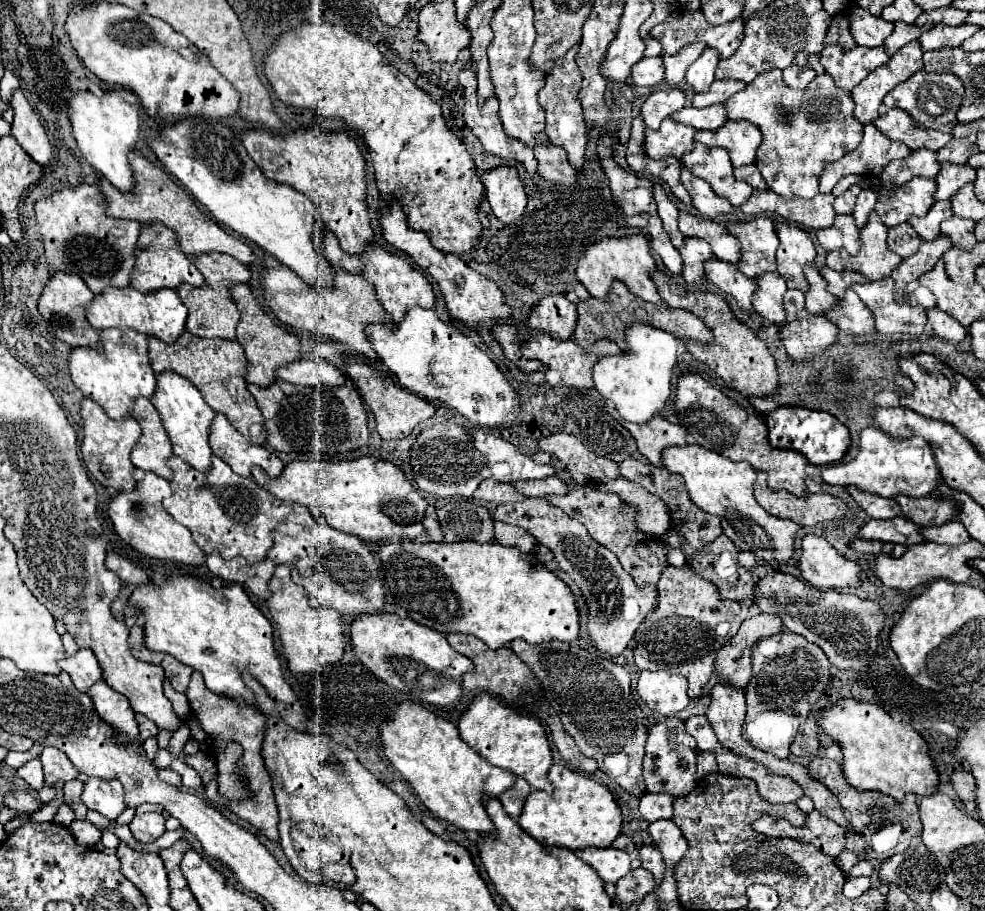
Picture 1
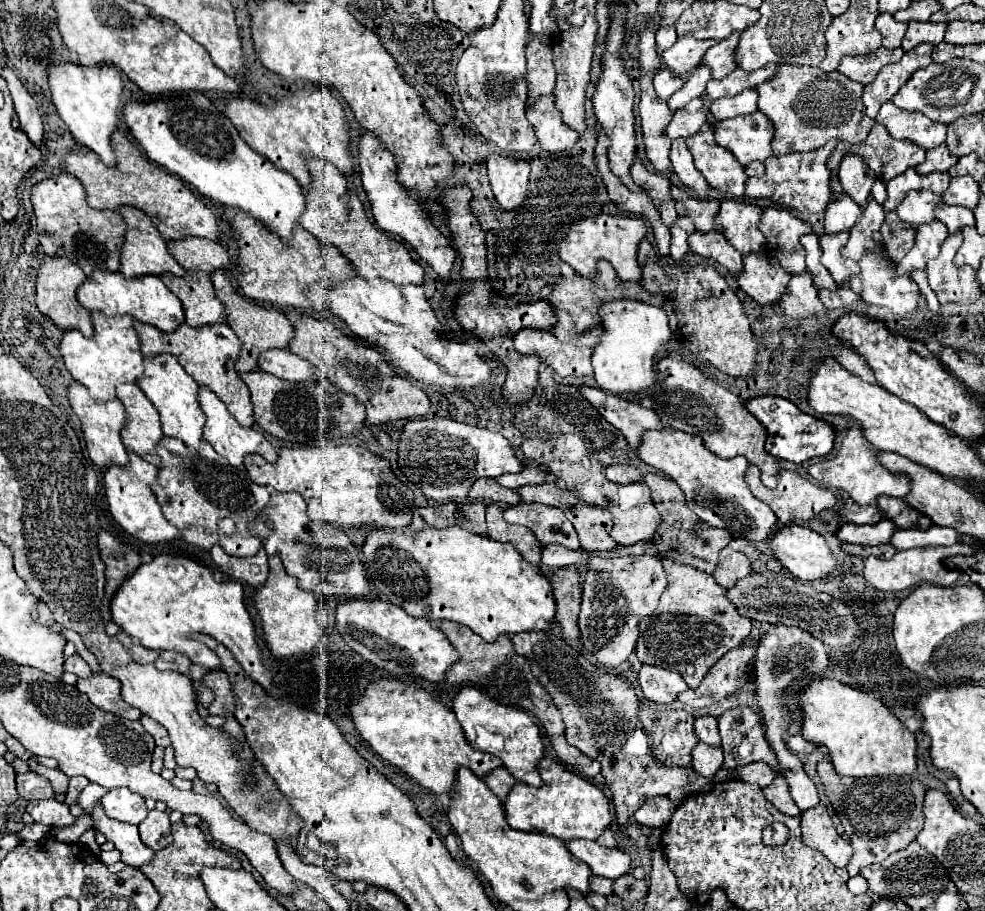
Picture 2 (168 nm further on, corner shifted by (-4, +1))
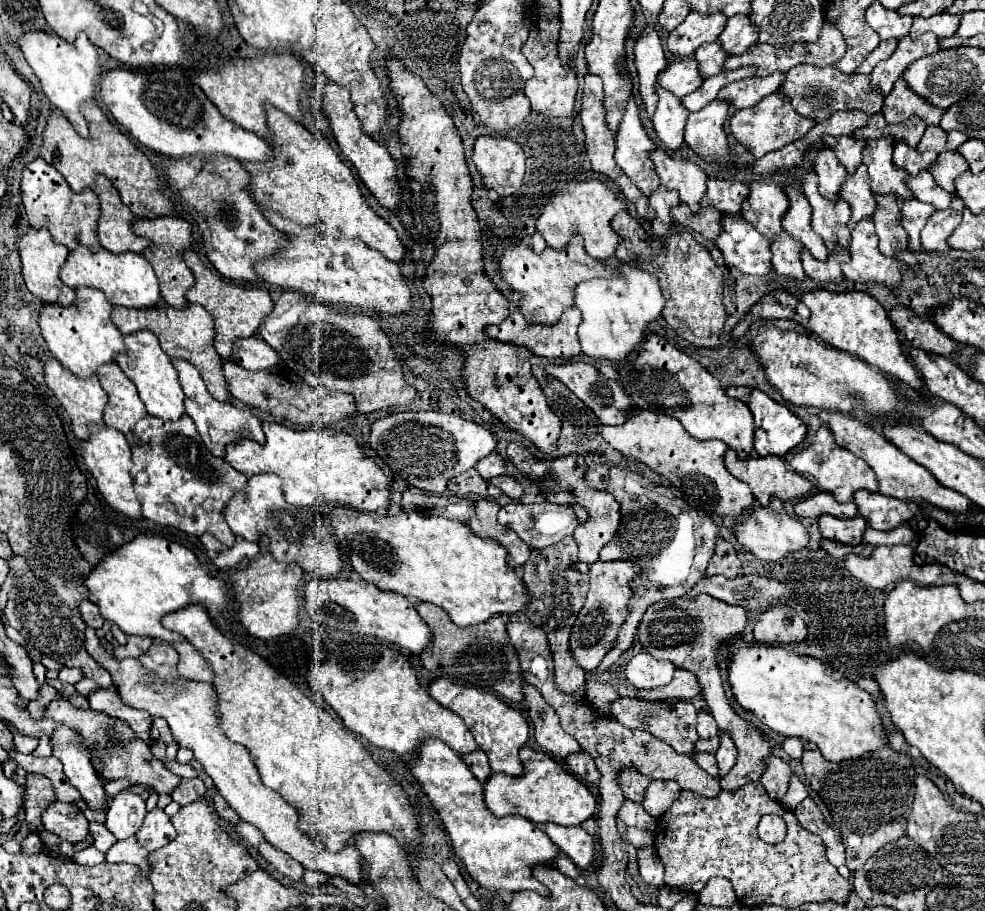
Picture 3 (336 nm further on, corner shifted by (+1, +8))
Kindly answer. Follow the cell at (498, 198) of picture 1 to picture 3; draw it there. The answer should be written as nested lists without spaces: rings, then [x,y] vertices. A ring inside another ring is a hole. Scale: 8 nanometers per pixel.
[[[482,135],[474,143],[472,163],[482,175],[486,189],[496,191],[500,197],[512,195],[522,187],[524,179],[524,149],[506,137]]]

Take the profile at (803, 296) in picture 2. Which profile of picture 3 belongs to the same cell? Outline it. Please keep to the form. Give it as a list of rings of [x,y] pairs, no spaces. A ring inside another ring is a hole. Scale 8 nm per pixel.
[[[782,231],[778,233],[778,237],[774,237],[774,241],[770,241],[770,251],[772,251],[772,265],[778,275],[804,281],[806,275],[800,261],[800,251],[802,251],[800,241],[796,241],[786,231]]]

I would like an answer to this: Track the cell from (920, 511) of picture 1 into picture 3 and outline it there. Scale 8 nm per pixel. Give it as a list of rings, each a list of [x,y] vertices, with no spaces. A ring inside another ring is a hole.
[[[866,489],[854,493],[854,503],[858,507],[858,515],[866,519],[868,527],[878,531],[890,531],[898,525],[904,525],[920,511],[914,501],[898,501],[882,493],[870,493]]]

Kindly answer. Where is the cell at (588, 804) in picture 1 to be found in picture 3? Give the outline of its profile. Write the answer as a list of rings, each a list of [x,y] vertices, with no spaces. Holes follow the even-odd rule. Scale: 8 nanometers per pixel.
[[[522,747],[520,761],[524,765],[524,773],[518,777],[510,777],[506,773],[490,773],[484,783],[484,803],[486,807],[498,815],[522,815],[532,823],[558,823],[558,825],[580,825],[590,819],[596,809],[596,799],[590,789],[570,775],[558,761],[550,755]]]

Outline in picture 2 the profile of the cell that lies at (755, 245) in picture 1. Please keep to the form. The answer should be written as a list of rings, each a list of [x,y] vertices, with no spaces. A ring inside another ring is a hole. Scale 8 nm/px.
[[[723,200],[721,210],[715,216],[715,222],[719,228],[723,228],[727,242],[743,256],[767,250],[767,240],[763,232],[759,232],[761,212],[763,210],[753,204]]]

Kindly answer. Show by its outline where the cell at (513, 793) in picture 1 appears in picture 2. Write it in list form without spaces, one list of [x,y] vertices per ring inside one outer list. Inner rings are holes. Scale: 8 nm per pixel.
[[[497,768],[497,770],[493,770],[487,778],[485,778],[485,782],[487,782],[487,786],[493,790],[493,794],[505,804],[505,800],[507,800],[507,792],[511,792],[511,788],[515,786],[515,778],[513,776],[509,776],[509,772],[505,770],[505,768]]]

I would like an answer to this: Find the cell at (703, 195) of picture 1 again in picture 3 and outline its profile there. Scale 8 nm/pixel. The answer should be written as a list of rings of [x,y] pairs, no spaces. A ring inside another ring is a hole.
[[[656,83],[656,95],[658,95],[658,105],[652,117],[654,129],[660,141],[666,145],[666,149],[678,153],[678,149],[684,145],[684,125],[690,111],[682,105],[678,97],[674,97],[674,93],[662,89],[658,83]]]

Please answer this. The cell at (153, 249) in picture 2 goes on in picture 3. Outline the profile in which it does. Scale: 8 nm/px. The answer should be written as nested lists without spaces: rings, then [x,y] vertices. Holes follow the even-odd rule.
[[[98,173],[92,191],[100,199],[100,219],[96,229],[100,245],[112,253],[126,253],[126,251],[142,253],[150,245],[150,241],[140,239],[132,233],[134,215],[120,201],[116,187],[104,175]]]

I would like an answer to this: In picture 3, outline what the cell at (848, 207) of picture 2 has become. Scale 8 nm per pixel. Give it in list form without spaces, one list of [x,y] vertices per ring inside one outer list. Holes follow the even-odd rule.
[[[822,147],[816,155],[814,169],[818,173],[818,191],[822,197],[830,197],[830,201],[834,201],[840,195],[840,185],[846,179],[844,165],[830,147]]]

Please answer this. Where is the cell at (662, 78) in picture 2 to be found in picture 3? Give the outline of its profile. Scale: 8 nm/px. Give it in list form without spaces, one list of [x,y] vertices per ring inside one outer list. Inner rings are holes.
[[[694,59],[672,61],[658,75],[658,81],[660,81],[660,85],[664,89],[674,93],[676,97],[686,97],[686,95],[690,95],[694,89],[698,89],[702,85],[700,69],[698,69],[698,63]]]

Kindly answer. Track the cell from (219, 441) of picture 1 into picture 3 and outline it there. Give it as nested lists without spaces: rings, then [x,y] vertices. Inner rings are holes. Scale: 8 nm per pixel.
[[[172,359],[172,365],[174,369],[178,371],[178,381],[184,389],[184,407],[186,407],[186,413],[192,417],[192,421],[196,423],[196,429],[206,445],[206,449],[214,455],[214,457],[224,457],[224,447],[230,443],[230,441],[240,441],[240,439],[254,439],[254,441],[264,441],[264,431],[262,431],[262,425],[260,425],[260,419],[256,415],[252,415],[250,409],[242,409],[234,403],[220,403],[216,401],[206,385],[202,383],[202,377],[198,373],[196,367],[192,367],[190,363],[182,361],[182,359]]]

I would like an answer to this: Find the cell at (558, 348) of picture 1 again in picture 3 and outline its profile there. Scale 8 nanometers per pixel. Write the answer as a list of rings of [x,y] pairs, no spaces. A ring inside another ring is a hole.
[[[570,307],[570,309],[566,309],[566,313],[562,313],[562,317],[554,325],[530,325],[522,317],[522,313],[518,309],[514,309],[502,323],[488,325],[484,329],[484,333],[488,337],[504,341],[504,343],[522,345],[522,347],[530,349],[534,355],[540,355],[546,359],[572,359],[572,357],[580,355],[580,343],[578,343],[578,335],[576,335],[580,321],[582,321],[582,313],[578,313],[578,309],[574,309],[574,307]]]

